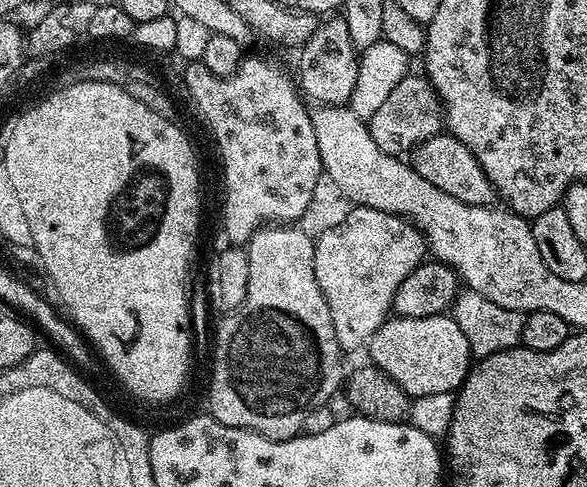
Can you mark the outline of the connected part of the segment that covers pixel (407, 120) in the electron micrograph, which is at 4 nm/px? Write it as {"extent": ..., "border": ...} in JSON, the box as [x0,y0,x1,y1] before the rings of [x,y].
{"extent":[367,73,442,157],"border":[[[408,73],[392,89],[384,103],[368,119],[367,124],[373,143],[376,143],[378,149],[399,157],[410,152],[425,139],[435,137],[442,130],[442,105],[426,76]]]}

